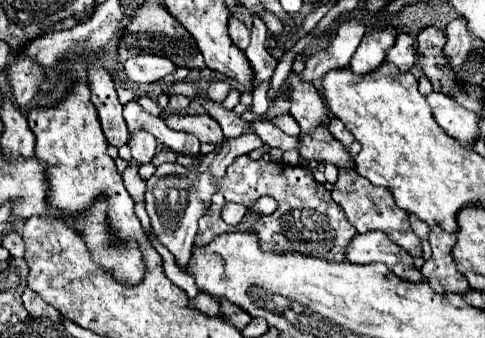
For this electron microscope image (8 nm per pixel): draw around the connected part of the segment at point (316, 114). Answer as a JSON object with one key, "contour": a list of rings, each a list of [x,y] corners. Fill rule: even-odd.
{"contour":[[[295,71],[289,73],[285,83],[289,89],[289,101],[291,101],[289,113],[299,123],[301,133],[309,133],[317,125],[329,123],[327,105],[313,83],[301,81],[301,77]]]}

